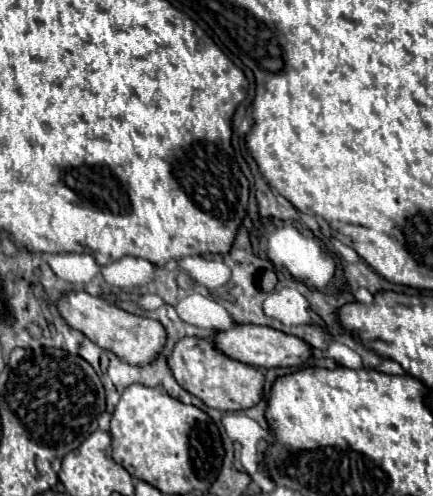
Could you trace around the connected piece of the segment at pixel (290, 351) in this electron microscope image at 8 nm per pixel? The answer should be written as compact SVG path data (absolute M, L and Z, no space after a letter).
M234 325L228 331L220 331L214 339L216 347L226 353L228 357L242 361L246 365L270 369L270 367L298 367L306 363L312 355L312 347L302 341L300 337L288 335L284 331L272 329L272 327L262 327L262 325Z

